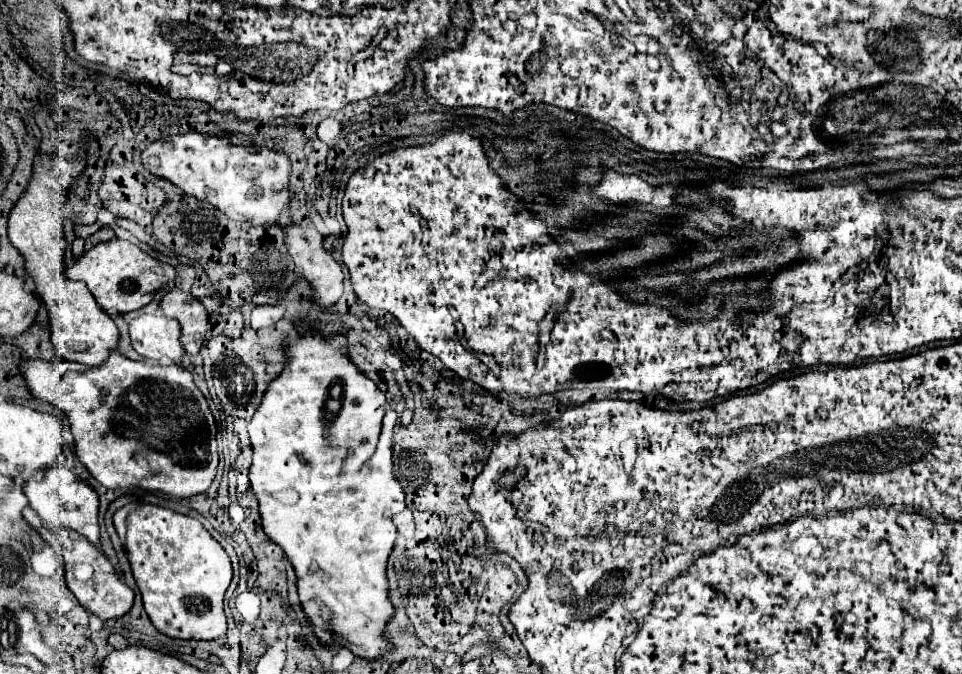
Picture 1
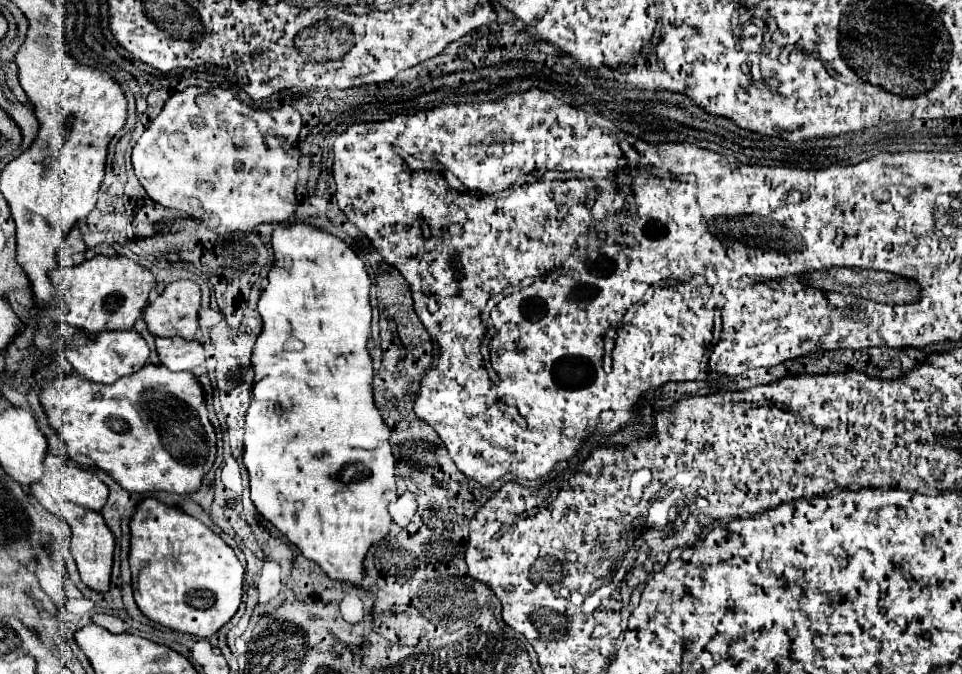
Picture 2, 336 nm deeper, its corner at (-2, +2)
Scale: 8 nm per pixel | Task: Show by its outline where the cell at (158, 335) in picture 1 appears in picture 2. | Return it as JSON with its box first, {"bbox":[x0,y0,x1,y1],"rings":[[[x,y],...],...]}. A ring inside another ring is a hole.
{"bbox":[156,337,206,371],"rings":[[[156,337],[156,353],[170,371],[190,371],[206,361],[204,347],[182,337]]]}

